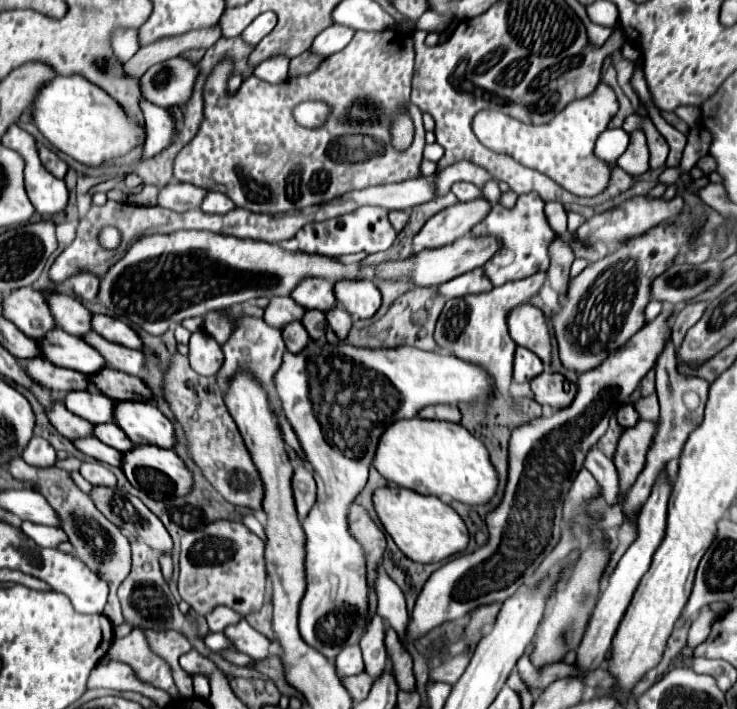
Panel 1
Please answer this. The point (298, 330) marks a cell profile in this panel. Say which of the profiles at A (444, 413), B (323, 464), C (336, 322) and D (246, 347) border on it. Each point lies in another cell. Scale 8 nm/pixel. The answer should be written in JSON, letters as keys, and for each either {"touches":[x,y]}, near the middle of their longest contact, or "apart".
{"A":"apart","B":{"touches":[300,351]},"C":"apart","D":{"touches":[284,341]}}

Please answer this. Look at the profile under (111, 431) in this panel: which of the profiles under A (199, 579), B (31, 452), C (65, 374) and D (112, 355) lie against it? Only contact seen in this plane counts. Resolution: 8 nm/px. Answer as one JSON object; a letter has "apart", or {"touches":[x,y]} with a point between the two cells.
{"A":"apart","B":"apart","C":"apart","D":"apart"}

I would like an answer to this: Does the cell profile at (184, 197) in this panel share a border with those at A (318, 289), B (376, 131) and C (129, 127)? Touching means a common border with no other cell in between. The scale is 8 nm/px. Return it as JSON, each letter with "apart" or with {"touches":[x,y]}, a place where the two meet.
{"A":"apart","B":{"touches":[190,183]},"C":"apart"}

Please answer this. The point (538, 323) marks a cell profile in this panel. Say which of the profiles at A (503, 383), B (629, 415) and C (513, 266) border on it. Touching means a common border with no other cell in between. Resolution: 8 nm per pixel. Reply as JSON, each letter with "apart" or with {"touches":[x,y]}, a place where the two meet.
{"A":{"touches":[507,322]},"B":"apart","C":"apart"}

